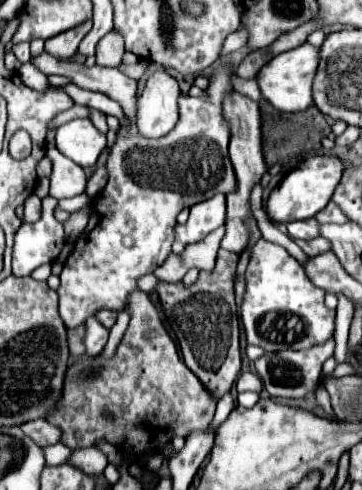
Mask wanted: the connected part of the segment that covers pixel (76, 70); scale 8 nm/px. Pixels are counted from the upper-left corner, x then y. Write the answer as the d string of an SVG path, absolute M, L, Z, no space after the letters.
M43 52L31 62L45 74L59 74L67 76L73 84L85 90L103 92L111 100L119 102L125 114L135 120L135 102L137 102L137 82L125 76L119 68L103 68L103 66L85 66L73 60L57 60L51 54Z

